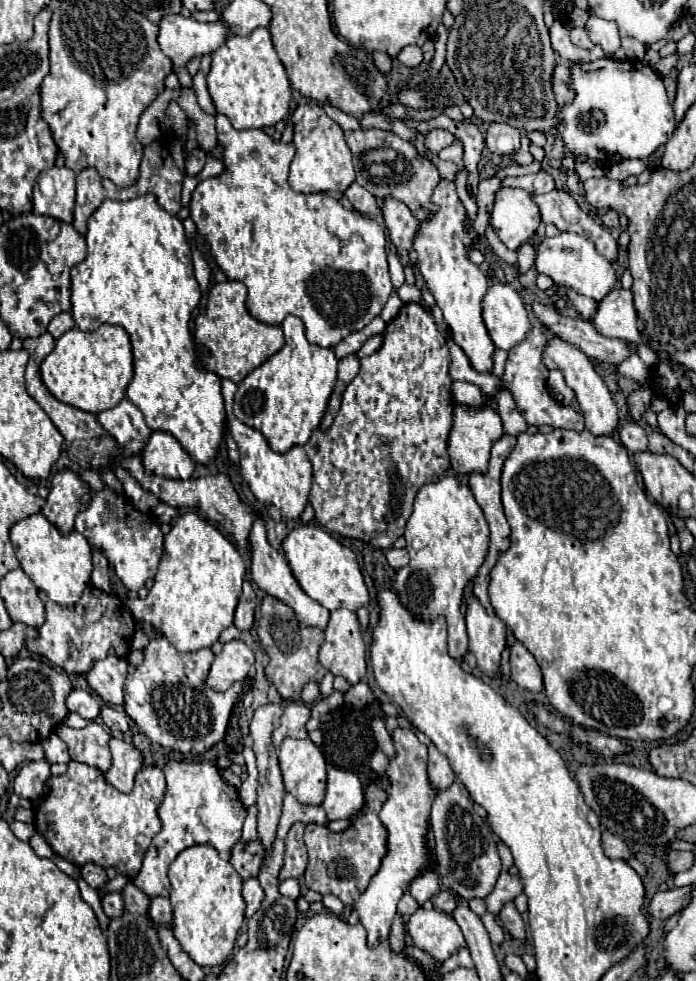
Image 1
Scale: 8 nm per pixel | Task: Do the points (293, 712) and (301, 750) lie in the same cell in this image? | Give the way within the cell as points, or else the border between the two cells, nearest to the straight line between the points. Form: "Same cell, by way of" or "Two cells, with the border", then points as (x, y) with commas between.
Two cells, with the border (277, 750), (281, 747), (281, 744), (284, 742), (284, 739), (287, 739), (290, 735), (293, 739), (299, 739), (301, 741), (309, 738)

